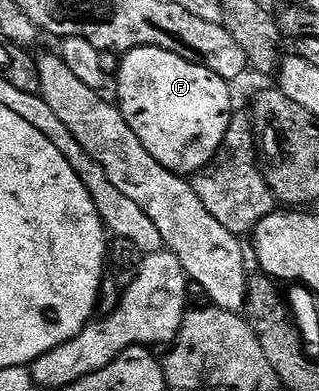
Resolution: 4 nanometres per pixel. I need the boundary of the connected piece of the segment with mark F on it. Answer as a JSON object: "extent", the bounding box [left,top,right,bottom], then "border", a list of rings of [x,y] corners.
{"extent":[114,47,232,177],"border":[[[136,47],[123,52],[121,59],[114,91],[116,87],[115,98],[126,125],[134,129],[150,157],[176,175],[192,177],[203,171],[219,155],[232,126],[229,80],[157,47]]]}

